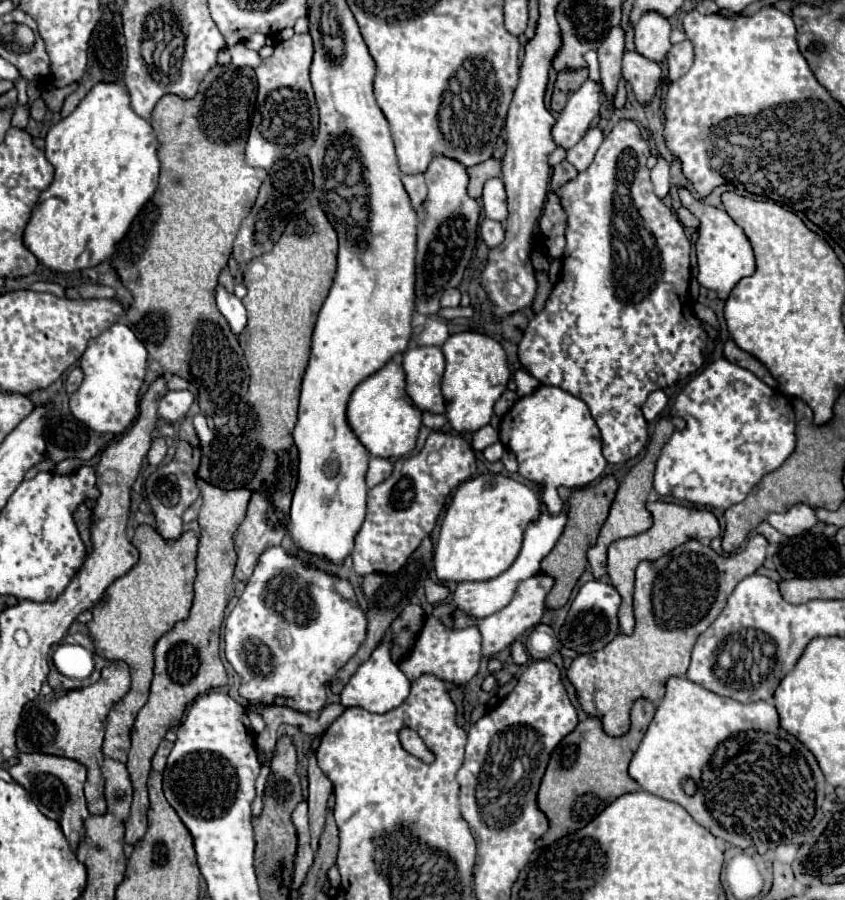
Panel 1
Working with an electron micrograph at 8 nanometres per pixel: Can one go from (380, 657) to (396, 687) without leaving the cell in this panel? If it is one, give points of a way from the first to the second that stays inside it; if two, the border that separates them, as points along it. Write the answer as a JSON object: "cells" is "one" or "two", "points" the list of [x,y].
{"cells":"one","points":[[395,685]]}

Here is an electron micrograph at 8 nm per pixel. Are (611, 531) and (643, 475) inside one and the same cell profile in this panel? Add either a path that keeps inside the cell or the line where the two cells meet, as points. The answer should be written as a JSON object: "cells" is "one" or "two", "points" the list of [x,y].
{"cells":"one","points":[[626,492]]}

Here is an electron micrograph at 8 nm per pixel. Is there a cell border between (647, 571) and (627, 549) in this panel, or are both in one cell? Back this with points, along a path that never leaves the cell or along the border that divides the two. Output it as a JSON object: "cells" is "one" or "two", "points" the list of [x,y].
{"cells":"two","points":[[635,625],[633,593],[636,568],[643,561],[659,560],[672,552],[674,548],[692,540]]}

